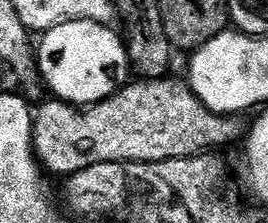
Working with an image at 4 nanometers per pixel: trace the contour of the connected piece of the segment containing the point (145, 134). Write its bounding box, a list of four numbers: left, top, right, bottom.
[33,76,244,176]

